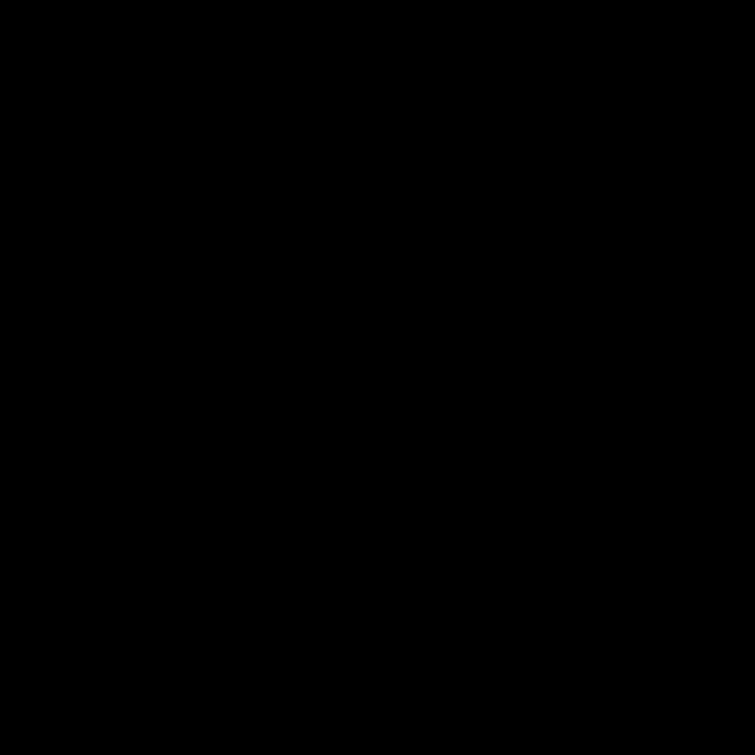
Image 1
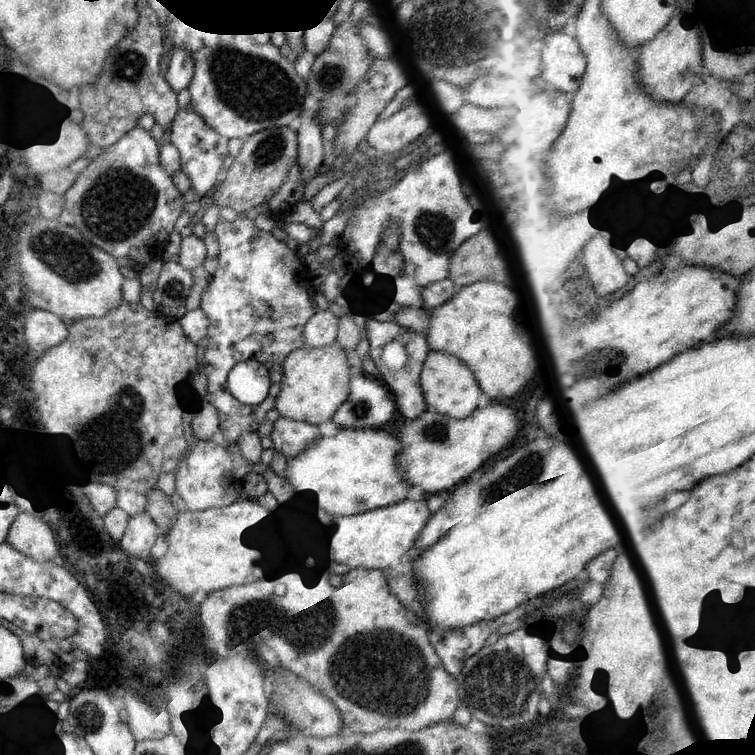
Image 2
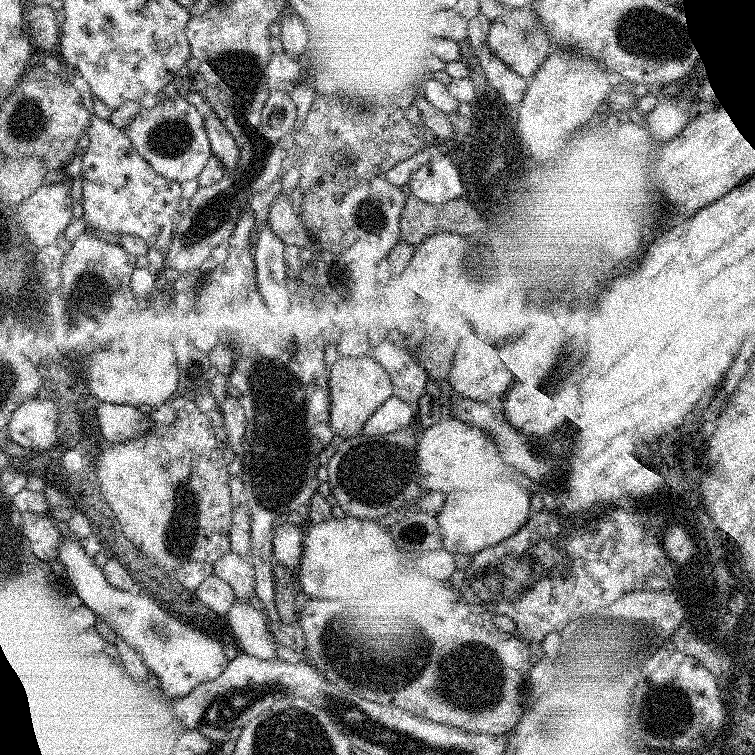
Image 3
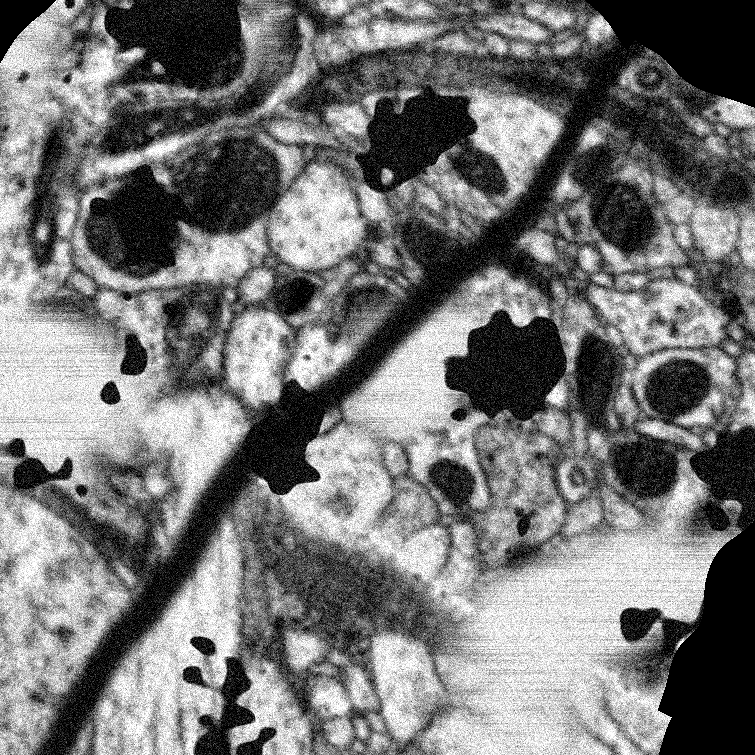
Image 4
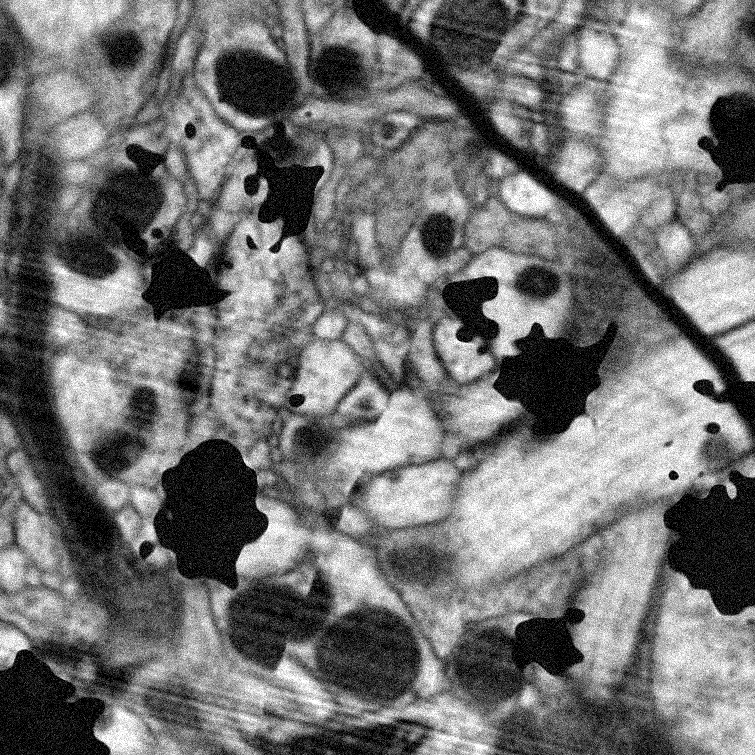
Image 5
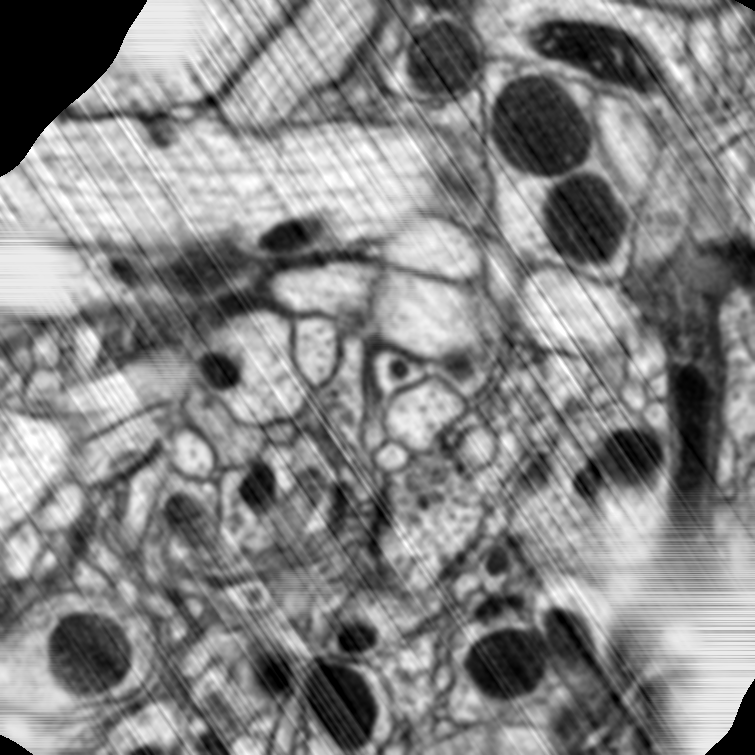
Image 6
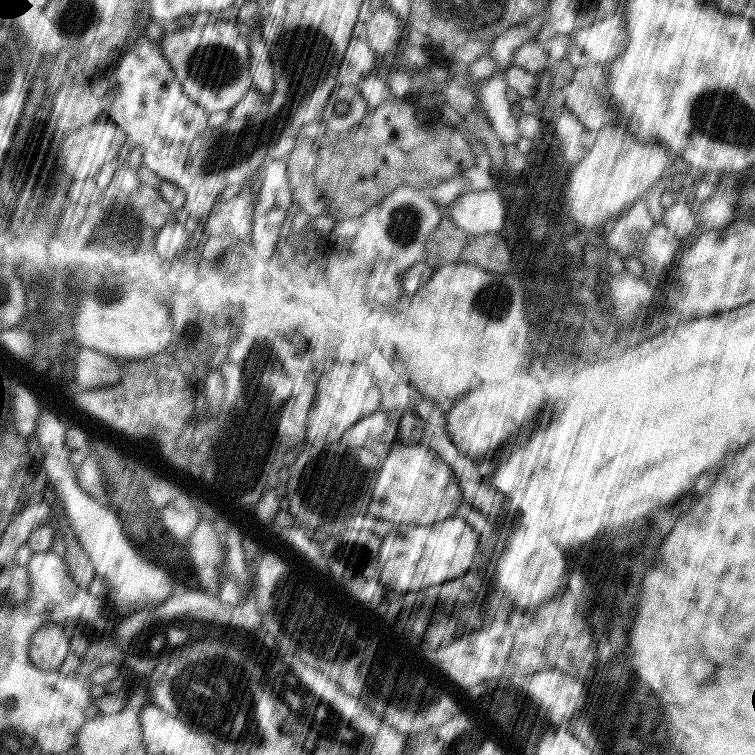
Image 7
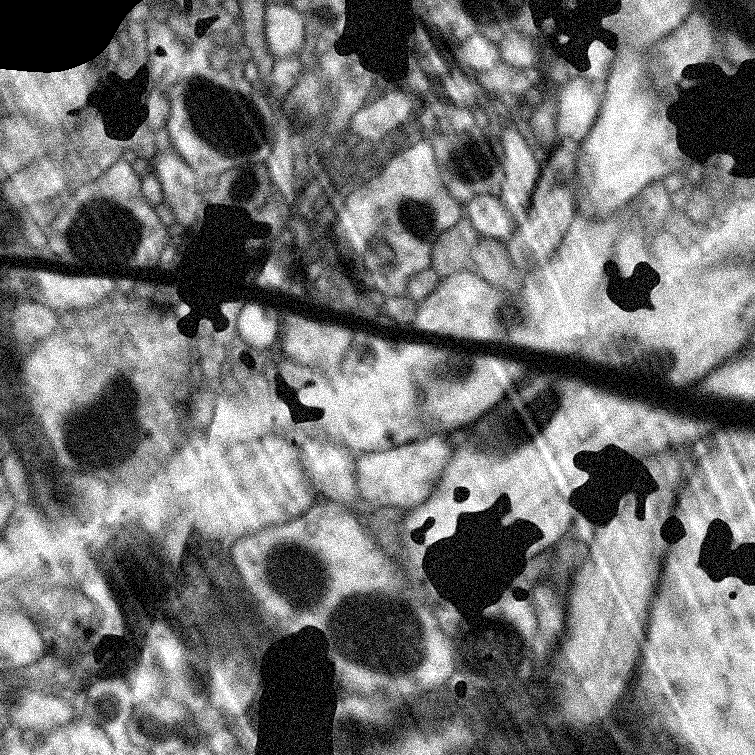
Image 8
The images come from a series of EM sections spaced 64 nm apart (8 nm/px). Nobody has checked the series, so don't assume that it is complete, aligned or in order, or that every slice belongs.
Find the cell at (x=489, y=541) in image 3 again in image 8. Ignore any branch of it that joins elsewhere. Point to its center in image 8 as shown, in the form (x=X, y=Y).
(x=403, y=477)

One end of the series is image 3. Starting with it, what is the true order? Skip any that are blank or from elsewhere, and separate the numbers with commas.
3, 7, 4, 5, 6, 2, 8

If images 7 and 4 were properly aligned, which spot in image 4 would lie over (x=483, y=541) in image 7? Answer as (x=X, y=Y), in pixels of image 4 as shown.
(x=244, y=417)

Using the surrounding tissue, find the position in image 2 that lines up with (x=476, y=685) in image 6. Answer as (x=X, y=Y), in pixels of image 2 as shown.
(x=135, y=173)

